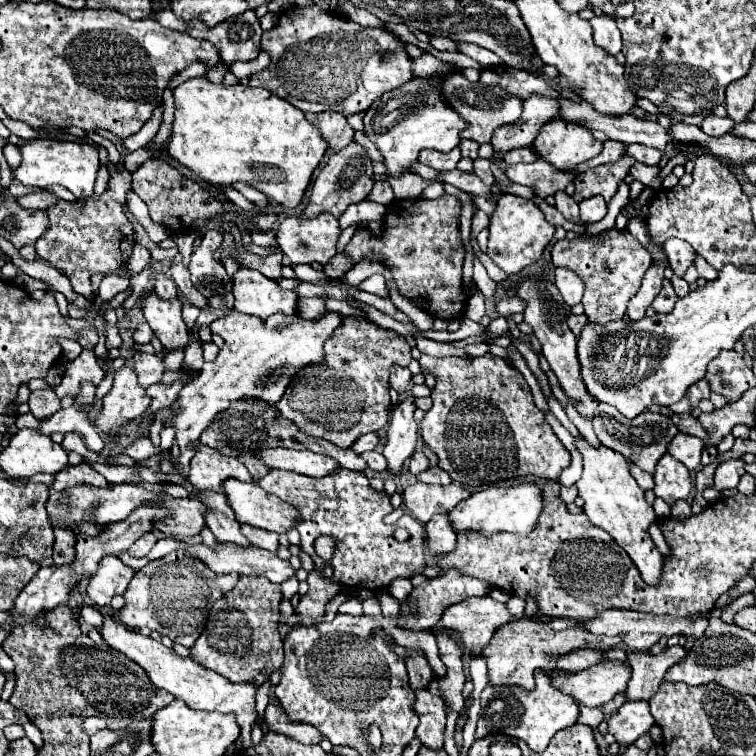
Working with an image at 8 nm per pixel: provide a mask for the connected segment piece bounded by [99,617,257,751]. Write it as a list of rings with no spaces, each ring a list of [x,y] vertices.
[[[103,617],[103,627],[99,629],[105,643],[115,649],[121,651],[123,655],[127,655],[129,659],[133,659],[135,663],[139,663],[149,679],[165,689],[167,693],[175,695],[177,699],[185,701],[191,709],[199,709],[199,711],[219,711],[219,713],[233,713],[237,719],[237,725],[241,727],[241,735],[235,742],[236,750],[247,749],[252,743],[251,725],[257,719],[257,711],[255,711],[255,685],[253,683],[231,683],[229,679],[221,677],[215,671],[209,671],[207,667],[201,667],[199,663],[195,663],[193,659],[185,659],[179,657],[173,649],[165,647],[161,641],[155,641],[151,637],[145,637],[141,633],[135,633],[131,629],[127,629],[125,625],[121,625],[117,619],[113,617]]]

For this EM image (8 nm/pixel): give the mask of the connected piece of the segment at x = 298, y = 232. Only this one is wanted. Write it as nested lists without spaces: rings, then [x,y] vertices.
[[[329,213],[313,219],[287,217],[277,229],[277,243],[293,265],[313,261],[325,265],[335,255],[339,233],[339,221]]]

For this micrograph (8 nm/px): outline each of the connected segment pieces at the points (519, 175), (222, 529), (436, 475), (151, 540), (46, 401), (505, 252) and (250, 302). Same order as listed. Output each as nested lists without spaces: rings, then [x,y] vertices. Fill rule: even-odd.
[[[537,159],[535,163],[529,165],[527,163],[511,165],[505,171],[505,175],[511,183],[531,187],[533,193],[541,199],[545,199],[547,195],[555,195],[557,191],[563,191],[573,181],[571,171],[557,171],[553,165],[545,163],[543,159]]]
[[[201,491],[201,495],[197,495],[197,499],[209,507],[207,527],[213,531],[213,535],[219,543],[233,543],[233,545],[239,545],[239,547],[249,547],[251,545],[245,539],[245,535],[241,533],[241,525],[237,523],[225,495],[213,493],[213,491],[211,493]]]
[[[431,467],[425,473],[419,473],[417,479],[423,481],[423,483],[435,483],[435,485],[447,485],[447,483],[451,483],[451,477],[445,475],[445,471],[441,471],[439,467]]]
[[[145,533],[143,537],[139,537],[135,543],[133,543],[133,547],[129,549],[129,555],[131,557],[145,557],[149,551],[151,551],[151,547],[155,545],[155,533]]]
[[[53,389],[31,391],[31,395],[29,395],[29,407],[31,407],[31,413],[37,419],[49,419],[49,415],[53,415],[53,413],[57,413],[61,409],[59,397],[55,395]]]
[[[501,195],[497,201],[497,209],[491,215],[489,223],[489,251],[487,255],[507,273],[515,275],[525,267],[537,263],[543,255],[543,249],[551,243],[555,227],[545,221],[545,215],[531,199]]]
[[[239,267],[233,277],[235,309],[239,313],[257,315],[267,319],[269,315],[295,315],[297,295],[293,291],[283,291],[277,281],[261,275],[255,269]]]

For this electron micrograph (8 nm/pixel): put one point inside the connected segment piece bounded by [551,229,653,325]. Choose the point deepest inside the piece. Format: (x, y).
(612, 264)

